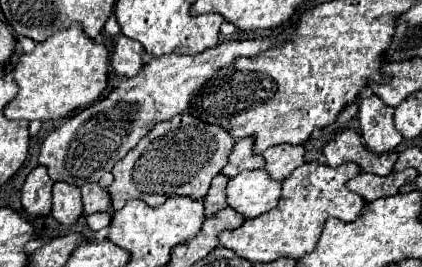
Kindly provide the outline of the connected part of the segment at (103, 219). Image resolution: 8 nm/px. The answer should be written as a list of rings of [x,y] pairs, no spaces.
[[[109,204],[109,210],[105,210],[105,212],[97,212],[97,214],[89,214],[87,216],[87,224],[89,224],[89,228],[91,230],[101,230],[101,228],[105,228],[105,226],[109,226],[111,224],[111,218],[113,218],[113,206]]]

